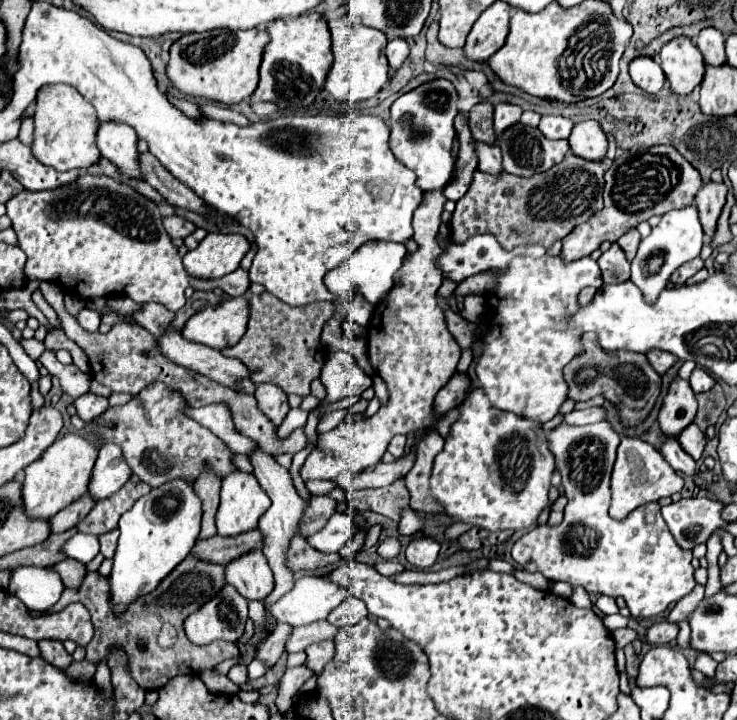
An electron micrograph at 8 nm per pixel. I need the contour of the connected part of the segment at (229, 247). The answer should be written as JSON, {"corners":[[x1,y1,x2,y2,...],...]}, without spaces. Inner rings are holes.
{"corners":[[208,232,198,248,184,256,184,268,194,278,216,280,234,272,248,248,250,242,242,234]]}

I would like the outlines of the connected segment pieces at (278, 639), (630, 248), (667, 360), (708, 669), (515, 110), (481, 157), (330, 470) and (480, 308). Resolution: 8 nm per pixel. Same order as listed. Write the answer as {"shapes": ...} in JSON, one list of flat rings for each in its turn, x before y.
{"shapes":[[[278,622,272,636,268,636,268,640,260,646,256,658,264,660,268,666,274,666,276,660,284,654,284,646,286,646,288,636,292,634,292,630,294,630,294,626,288,626,286,622]],[[636,228,628,230,622,238,618,238,618,244,620,244,620,248,626,252,626,258,628,258,628,260,632,260,632,258,636,256,636,250,638,250,638,246,640,246,640,240,642,240,642,236,638,234]],[[648,350,646,354,650,366,658,372,658,374,664,374,674,362,678,362,678,358,674,354,664,354,664,350]],[[696,652,696,664,694,664,694,668,700,670,700,672,704,672,706,676,714,676,716,660,708,652]],[[500,102,494,106,494,130,500,136,508,126,516,124,522,116,522,108,510,102]],[[474,142,474,150,478,156,478,170,488,174,498,174,502,170,502,154,496,144]],[[314,448,300,468,302,480,332,480,340,474,336,458,326,456,320,448]],[[466,296,464,298,464,310,462,318,468,322,478,322,486,312,486,298,484,296]]]}

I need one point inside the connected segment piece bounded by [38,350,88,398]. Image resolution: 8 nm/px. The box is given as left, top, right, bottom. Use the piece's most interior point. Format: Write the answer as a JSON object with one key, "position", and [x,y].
{"position":[73,382]}

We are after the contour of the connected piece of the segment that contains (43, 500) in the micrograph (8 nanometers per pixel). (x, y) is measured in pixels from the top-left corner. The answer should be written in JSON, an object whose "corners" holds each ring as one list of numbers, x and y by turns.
{"corners":[[66,434,64,438,56,440,40,460,32,462,26,468,26,478,22,484,24,514,32,520,34,518,48,520,62,508,76,502,88,490,88,482,96,458,98,458,96,446,78,434]]}

